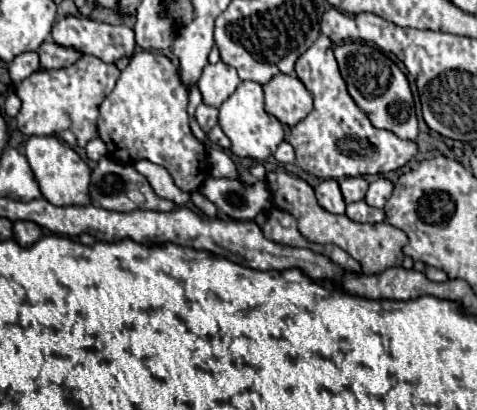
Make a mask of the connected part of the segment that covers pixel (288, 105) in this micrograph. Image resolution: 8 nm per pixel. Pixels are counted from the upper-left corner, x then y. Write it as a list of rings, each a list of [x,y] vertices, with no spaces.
[[[274,75],[264,85],[264,101],[266,111],[288,127],[302,121],[312,109],[312,95],[296,75]]]

